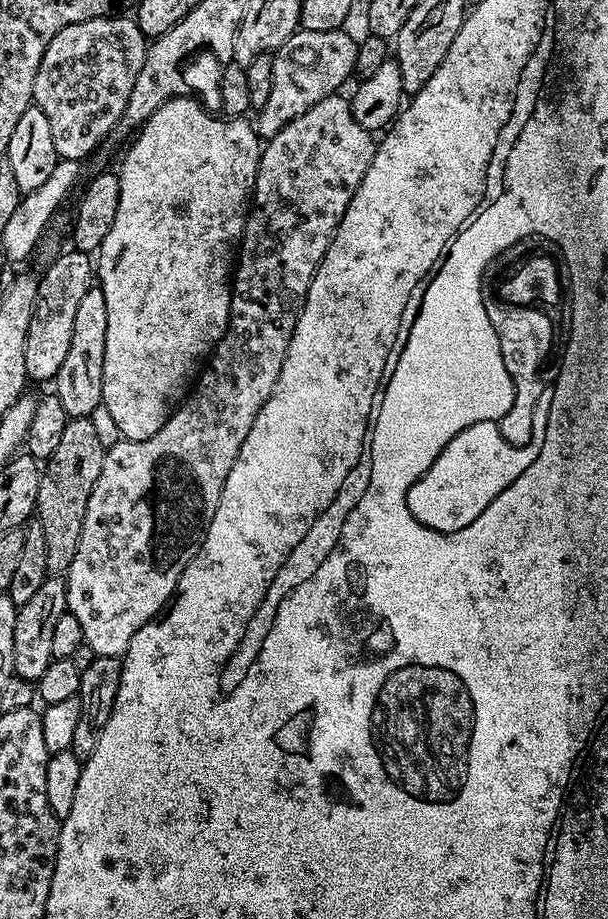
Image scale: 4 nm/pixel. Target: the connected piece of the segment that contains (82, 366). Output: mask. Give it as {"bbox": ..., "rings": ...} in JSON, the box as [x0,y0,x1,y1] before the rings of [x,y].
{"bbox":[54,286,106,418],"rings":[[[98,286],[86,290],[74,317],[74,334],[70,337],[70,351],[62,370],[54,381],[54,393],[61,399],[62,407],[70,418],[89,417],[102,403],[102,362],[106,354],[106,298]]]}

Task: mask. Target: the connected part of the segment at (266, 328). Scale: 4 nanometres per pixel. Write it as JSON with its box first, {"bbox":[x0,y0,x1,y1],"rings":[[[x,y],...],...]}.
{"bbox":[66,94,377,657],"rings":[[[333,94],[322,98],[306,114],[298,114],[294,122],[282,126],[278,134],[274,134],[263,145],[260,154],[260,165],[256,171],[256,186],[254,189],[254,203],[244,221],[244,235],[238,245],[238,259],[234,264],[234,279],[232,286],[232,309],[228,315],[228,328],[224,336],[216,343],[216,351],[207,361],[206,367],[201,371],[194,387],[189,391],[185,401],[173,412],[172,417],[154,434],[145,440],[121,440],[110,446],[104,454],[102,474],[98,474],[98,482],[94,482],[94,490],[90,494],[90,502],[86,506],[86,518],[82,522],[82,534],[78,542],[78,554],[74,554],[74,562],[70,562],[66,573],[68,586],[68,611],[78,618],[82,625],[84,642],[94,650],[97,656],[123,657],[125,650],[130,646],[130,638],[165,611],[166,605],[176,595],[176,587],[186,570],[186,566],[198,554],[202,542],[206,538],[206,530],[214,518],[214,510],[218,506],[218,498],[222,494],[222,486],[226,486],[226,474],[230,474],[230,466],[234,466],[234,458],[238,458],[238,450],[242,450],[242,442],[246,442],[246,434],[250,434],[250,426],[254,426],[254,418],[258,418],[258,410],[270,398],[270,390],[274,390],[274,382],[278,382],[278,374],[282,370],[282,362],[286,358],[286,350],[290,346],[290,338],[296,329],[296,319],[300,317],[300,309],[306,302],[306,294],[310,290],[310,282],[330,246],[332,236],[340,220],[346,214],[366,170],[376,153],[377,141],[373,133],[368,132],[358,122],[354,122],[351,103],[343,100],[343,95]]]}

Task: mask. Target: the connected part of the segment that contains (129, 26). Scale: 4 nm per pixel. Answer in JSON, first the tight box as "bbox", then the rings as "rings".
{"bbox":[32,14,146,161],"rings":[[[109,14],[66,26],[46,46],[38,74],[34,78],[32,99],[46,114],[54,137],[54,150],[62,160],[87,161],[86,158],[105,139],[122,118],[130,90],[146,51],[146,37],[131,15]]]}

